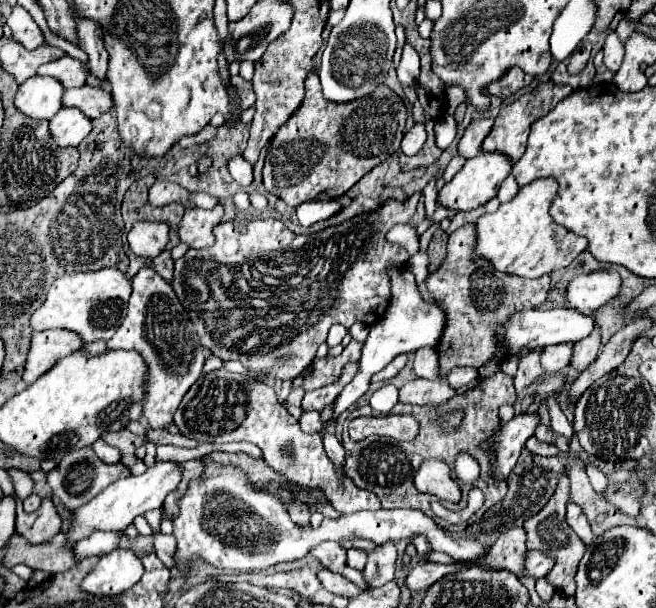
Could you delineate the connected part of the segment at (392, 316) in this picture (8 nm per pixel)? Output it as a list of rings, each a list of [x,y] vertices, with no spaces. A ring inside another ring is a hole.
[[[393,268],[391,272],[391,304],[385,312],[385,316],[375,322],[371,326],[371,332],[365,340],[365,346],[363,346],[363,354],[359,360],[360,368],[357,378],[353,378],[335,398],[333,402],[333,416],[327,420],[321,436],[323,436],[323,444],[325,444],[325,452],[327,456],[339,466],[343,468],[345,464],[345,450],[343,446],[339,444],[337,436],[335,436],[335,424],[337,424],[337,418],[341,412],[345,412],[347,408],[351,408],[369,388],[369,380],[375,372],[379,372],[381,368],[385,368],[397,354],[405,354],[405,352],[415,352],[417,348],[423,348],[423,346],[437,346],[439,338],[441,338],[441,332],[445,328],[445,314],[439,306],[431,304],[431,302],[425,302],[417,290],[417,284],[415,284],[415,278],[409,270],[401,270],[401,268]]]

